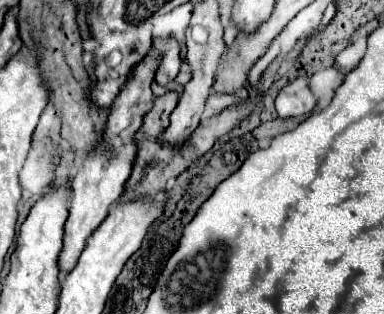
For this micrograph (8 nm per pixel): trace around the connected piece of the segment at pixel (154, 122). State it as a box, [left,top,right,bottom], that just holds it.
[137,92,177,140]

